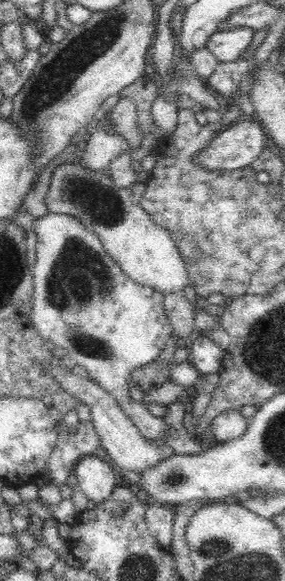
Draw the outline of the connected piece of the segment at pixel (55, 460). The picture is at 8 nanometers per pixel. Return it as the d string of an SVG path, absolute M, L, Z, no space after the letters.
M60 419L55 423L55 430L58 432L57 444L46 464L46 473L52 477L52 482L40 488L37 498L38 502L46 504L61 501L60 487L72 483L72 474L80 459L102 455L101 441L92 421L80 421L71 434Z

